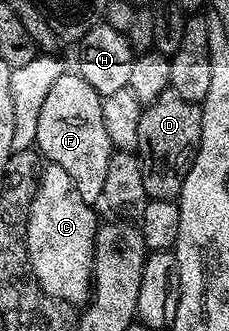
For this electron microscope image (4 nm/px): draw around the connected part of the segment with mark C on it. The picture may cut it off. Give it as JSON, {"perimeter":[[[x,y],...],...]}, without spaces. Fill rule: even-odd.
{"perimeter":[[[45,164],[38,173],[36,194],[30,203],[26,243],[32,275],[44,293],[80,307],[92,292],[92,252],[96,250],[97,210],[78,195],[74,179],[62,167]]]}

